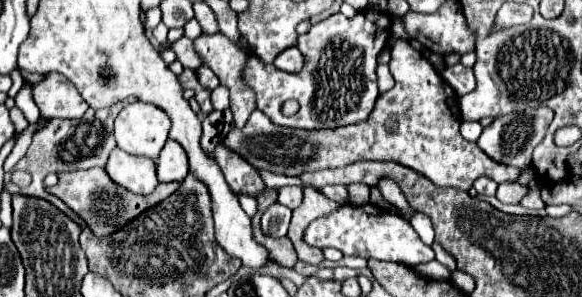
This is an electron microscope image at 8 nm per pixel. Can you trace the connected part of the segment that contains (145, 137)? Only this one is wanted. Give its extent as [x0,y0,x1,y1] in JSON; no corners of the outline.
[115,101,171,157]

